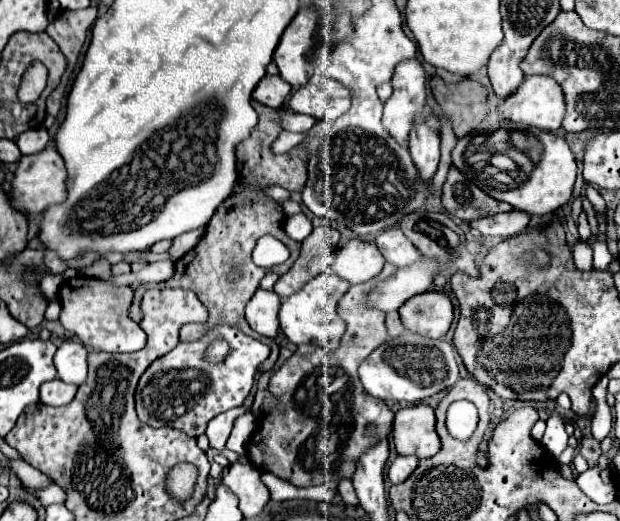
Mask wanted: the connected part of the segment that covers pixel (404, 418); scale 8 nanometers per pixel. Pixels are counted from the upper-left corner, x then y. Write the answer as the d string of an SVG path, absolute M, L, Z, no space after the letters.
M409 406L395 414L393 440L397 454L413 454L417 458L431 458L441 450L435 432L435 414L431 406Z

